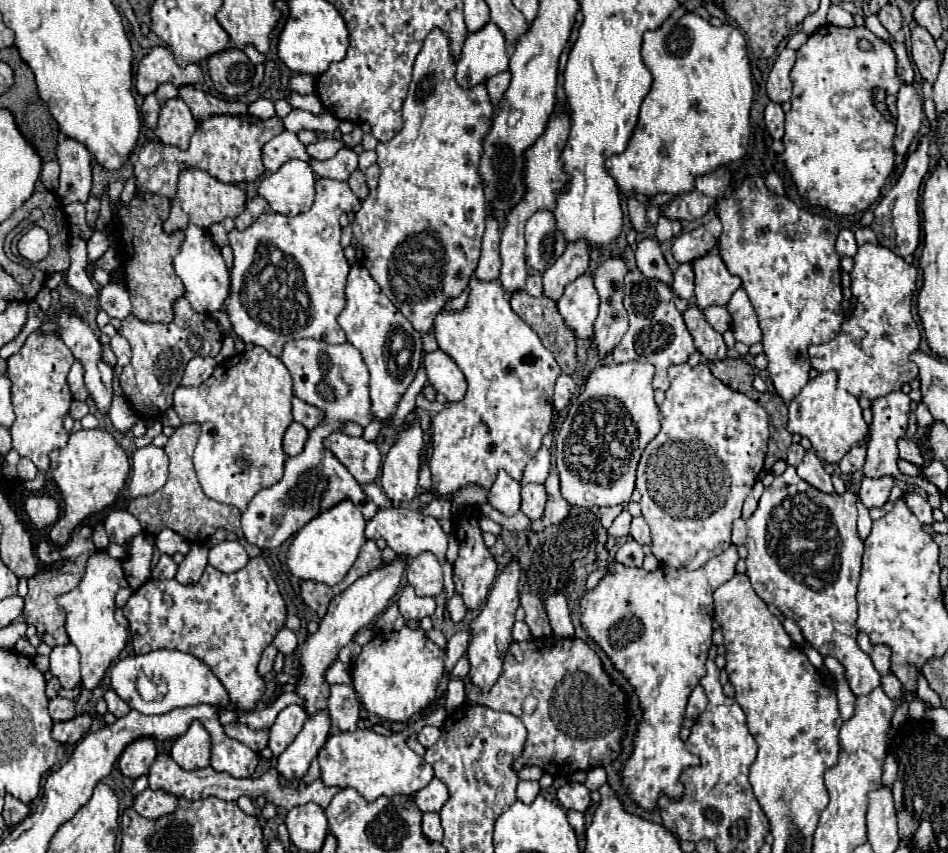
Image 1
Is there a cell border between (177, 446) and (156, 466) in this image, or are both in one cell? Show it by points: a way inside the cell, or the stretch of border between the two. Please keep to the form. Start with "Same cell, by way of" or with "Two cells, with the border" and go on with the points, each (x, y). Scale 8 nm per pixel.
Two cells, with the border (130, 500), (150, 496), (150, 494), (154, 494), (154, 492), (157, 492), (166, 484), (169, 474), (169, 460), (163, 448)

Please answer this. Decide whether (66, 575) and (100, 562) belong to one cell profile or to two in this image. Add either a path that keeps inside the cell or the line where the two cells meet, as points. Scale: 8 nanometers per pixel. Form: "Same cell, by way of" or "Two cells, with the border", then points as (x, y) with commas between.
Two cells, with the border (70, 643), (65, 627), (66, 611), (58, 606), (57, 599), (62, 594), (67, 594), (78, 586), (85, 574), (88, 558), (97, 551)

